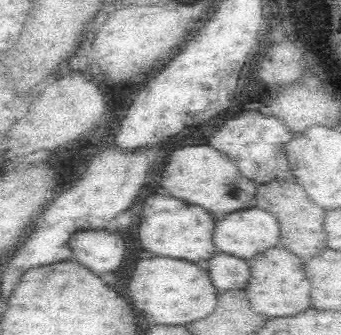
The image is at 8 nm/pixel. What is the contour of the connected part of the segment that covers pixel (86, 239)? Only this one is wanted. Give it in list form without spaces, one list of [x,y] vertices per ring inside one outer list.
[[[79,231],[67,241],[67,247],[73,259],[95,275],[115,271],[125,255],[125,241],[107,231]]]

